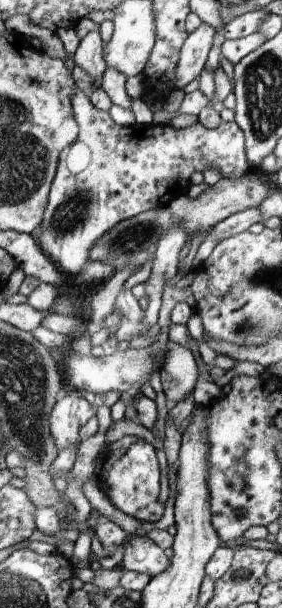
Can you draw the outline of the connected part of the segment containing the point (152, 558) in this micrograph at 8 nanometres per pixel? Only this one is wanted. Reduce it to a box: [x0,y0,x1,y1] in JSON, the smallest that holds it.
[121,532,169,576]

